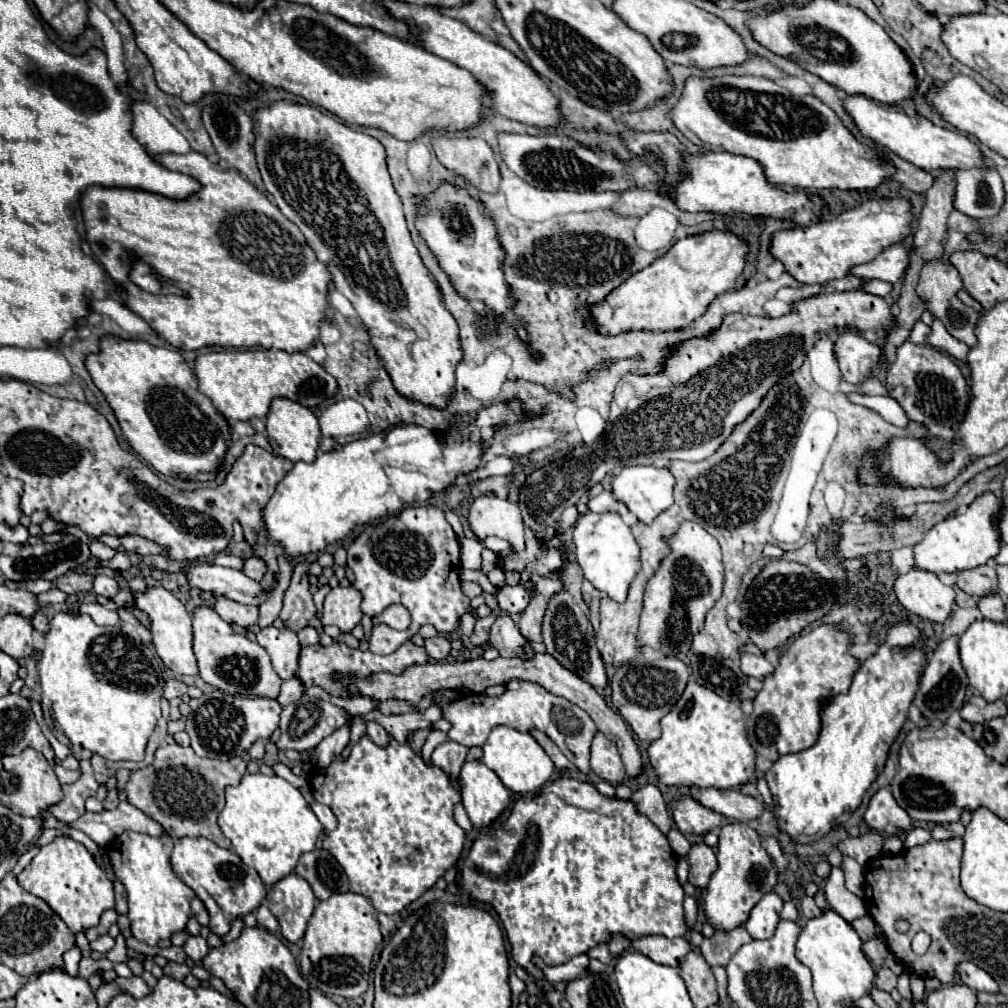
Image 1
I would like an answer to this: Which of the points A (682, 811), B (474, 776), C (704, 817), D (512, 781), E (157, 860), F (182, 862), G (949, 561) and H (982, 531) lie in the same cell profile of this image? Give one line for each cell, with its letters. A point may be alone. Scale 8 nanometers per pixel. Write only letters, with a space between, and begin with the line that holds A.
A C
B
D
E
F
G H

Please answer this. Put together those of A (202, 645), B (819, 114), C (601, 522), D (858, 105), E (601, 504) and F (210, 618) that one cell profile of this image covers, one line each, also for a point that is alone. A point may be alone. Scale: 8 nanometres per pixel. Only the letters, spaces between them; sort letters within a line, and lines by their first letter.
A F
B
C
D
E

